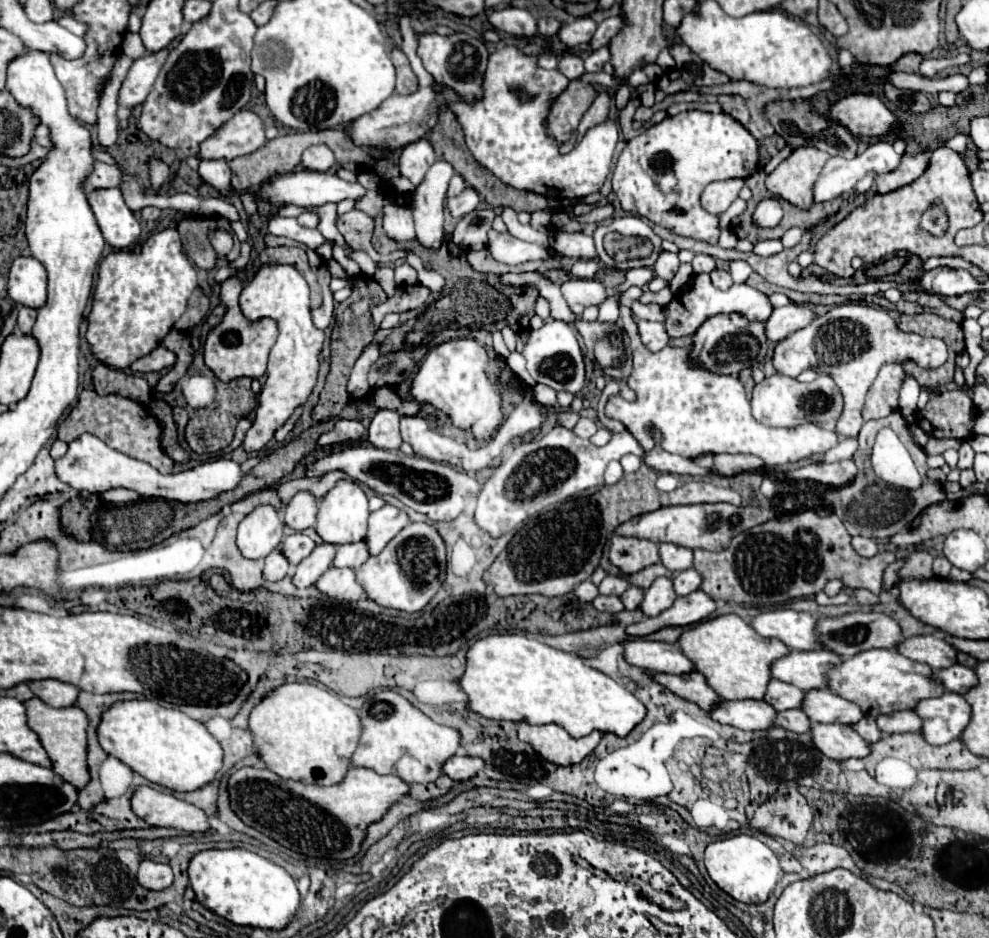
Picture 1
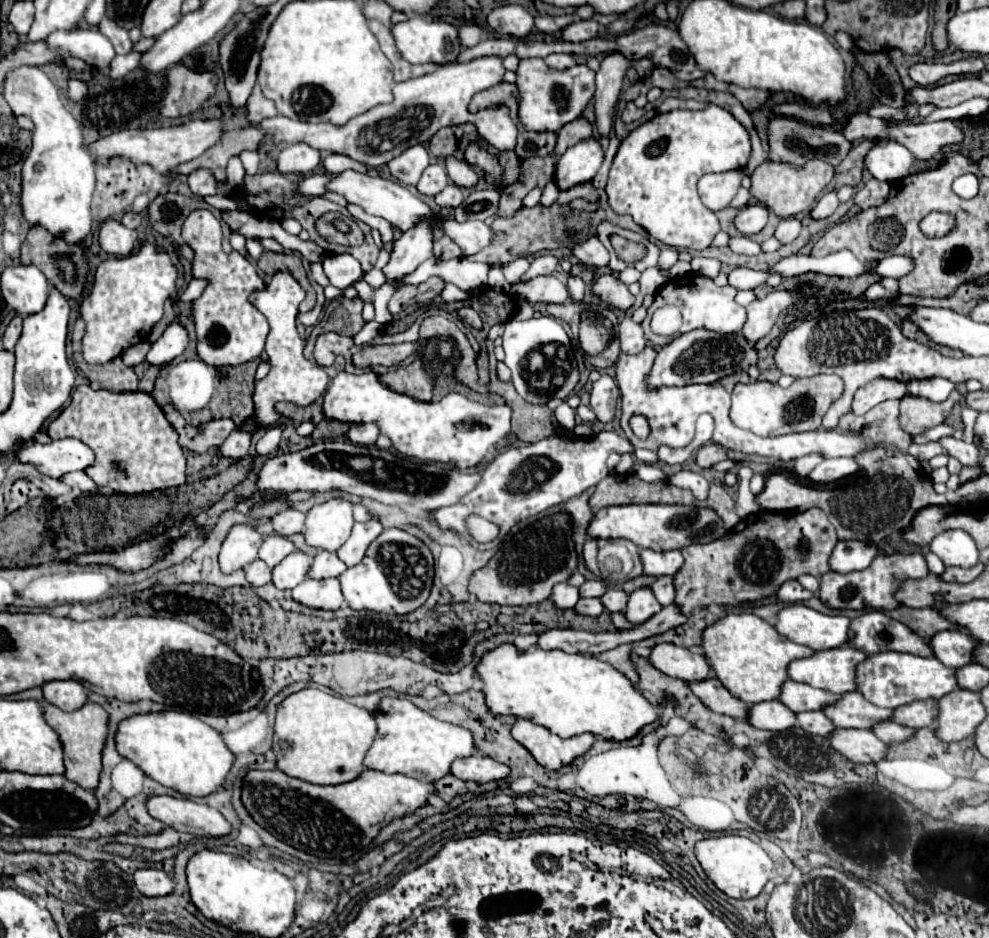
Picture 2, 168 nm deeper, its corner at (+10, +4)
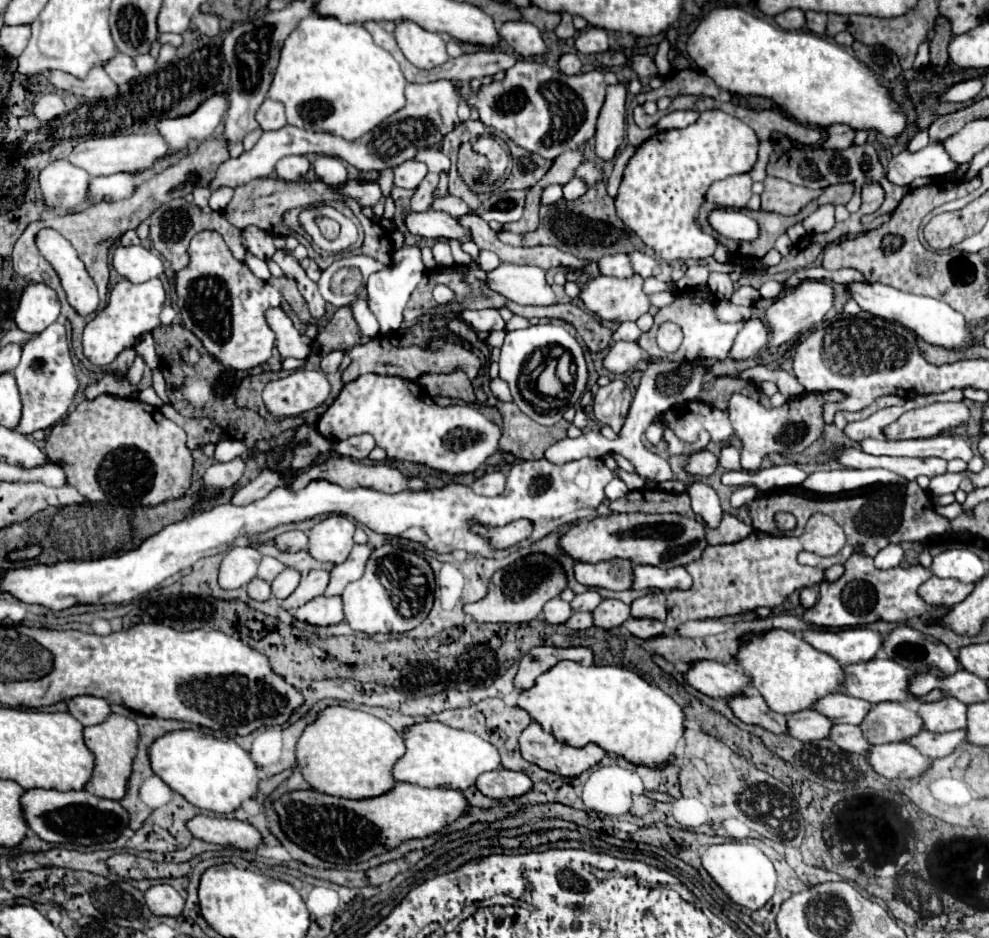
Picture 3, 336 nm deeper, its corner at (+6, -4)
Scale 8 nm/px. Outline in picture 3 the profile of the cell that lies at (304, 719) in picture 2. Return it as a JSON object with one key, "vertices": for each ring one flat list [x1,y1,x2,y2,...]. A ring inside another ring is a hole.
{"vertices":[[340,705,328,707,324,713,318,715,318,719,312,725,304,729,296,749,298,769,302,771,304,779,320,793,344,797,344,799,370,799,388,793,396,785,396,779,392,777,392,767,404,753,406,753,404,739,394,727,390,727,386,721,370,713,340,707]]}

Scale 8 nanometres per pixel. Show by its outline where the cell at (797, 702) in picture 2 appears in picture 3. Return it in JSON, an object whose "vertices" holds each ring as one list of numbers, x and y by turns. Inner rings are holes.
{"vertices":[[832,693,832,697,824,697,824,701,816,705,816,709,820,709,820,713,828,713,832,721,852,725,860,725,872,707,874,705,870,701,856,699,846,693]]}

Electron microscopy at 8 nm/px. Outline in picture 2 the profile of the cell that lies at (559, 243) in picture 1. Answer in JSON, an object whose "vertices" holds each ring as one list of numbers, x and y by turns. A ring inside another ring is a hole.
{"vertices":[[590,237,584,243,574,245,572,255,576,259,580,259,580,263,590,265,590,267,606,267,606,263,608,263,608,251,596,237]]}

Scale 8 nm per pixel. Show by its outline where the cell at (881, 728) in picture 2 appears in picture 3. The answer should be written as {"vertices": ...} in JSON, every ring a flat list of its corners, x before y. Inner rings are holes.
{"vertices":[[964,729,950,731,950,733,924,731,924,733,920,733,920,737,912,737,910,745,916,745,916,749,920,749,920,753,924,753,926,757,938,759,938,757,950,755,964,741,966,741,966,731]]}

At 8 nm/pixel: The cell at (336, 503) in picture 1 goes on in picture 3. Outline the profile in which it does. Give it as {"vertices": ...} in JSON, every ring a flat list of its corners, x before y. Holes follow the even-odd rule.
{"vertices":[[330,515,308,531,310,555,318,561,342,563,354,547,356,525,344,515]]}

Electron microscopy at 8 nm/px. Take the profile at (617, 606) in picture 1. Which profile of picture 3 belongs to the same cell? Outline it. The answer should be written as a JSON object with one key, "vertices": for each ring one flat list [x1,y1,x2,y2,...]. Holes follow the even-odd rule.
{"vertices":[[572,613,572,617,564,623,568,629,572,631,580,631,580,629,588,629,592,627,592,615,590,613]]}

